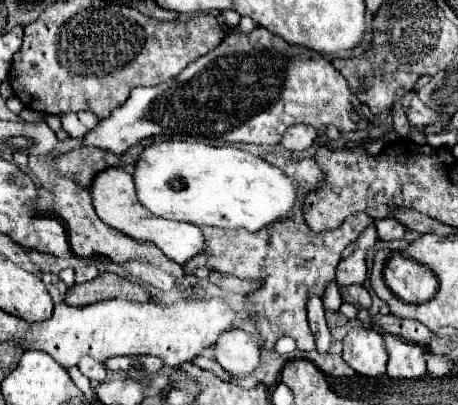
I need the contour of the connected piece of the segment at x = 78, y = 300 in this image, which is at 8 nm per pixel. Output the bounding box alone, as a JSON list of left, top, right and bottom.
[65,274,151,306]

